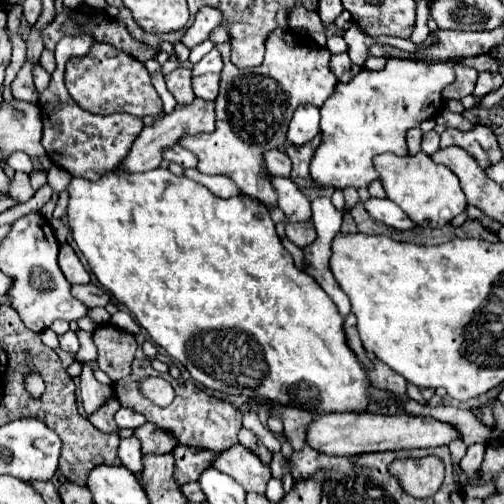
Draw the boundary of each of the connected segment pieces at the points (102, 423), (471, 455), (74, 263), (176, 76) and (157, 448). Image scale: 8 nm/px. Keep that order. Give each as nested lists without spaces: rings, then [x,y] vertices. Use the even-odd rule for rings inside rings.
[[[111,398],[95,416],[91,416],[89,420],[91,420],[91,424],[95,426],[95,428],[99,428],[101,432],[119,432],[119,426],[115,424],[115,420],[113,420],[113,416],[115,416],[115,412],[119,410],[121,406],[119,406],[119,402],[115,400],[115,398]]]
[[[471,444],[467,448],[467,454],[461,460],[461,470],[467,476],[467,482],[479,480],[479,476],[481,476],[479,470],[481,470],[483,454],[485,454],[485,444]]]
[[[63,244],[59,250],[59,266],[71,284],[87,284],[89,282],[89,272],[79,262],[77,254],[73,252],[73,248],[69,244]]]
[[[179,66],[177,70],[165,74],[165,82],[167,82],[167,90],[175,96],[175,100],[179,104],[189,104],[193,100],[193,88],[191,88],[191,68],[187,66]]]
[[[151,422],[137,428],[135,436],[141,440],[143,454],[167,454],[179,444],[169,430],[159,428],[157,424],[151,424]]]

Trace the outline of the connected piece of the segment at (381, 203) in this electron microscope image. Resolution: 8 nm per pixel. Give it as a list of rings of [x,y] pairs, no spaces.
[[[369,198],[365,202],[365,208],[375,220],[379,220],[391,228],[397,228],[397,230],[415,228],[415,222],[409,220],[409,216],[389,198]]]

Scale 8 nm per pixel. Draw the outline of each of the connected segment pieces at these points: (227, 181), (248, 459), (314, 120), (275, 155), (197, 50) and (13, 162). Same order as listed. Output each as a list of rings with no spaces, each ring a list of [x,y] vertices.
[[[193,168],[193,170],[189,170],[189,178],[193,178],[199,184],[205,184],[219,198],[231,198],[231,196],[239,194],[237,184],[227,176],[207,176],[207,174],[201,174],[197,168]]]
[[[241,444],[221,452],[219,460],[215,460],[213,466],[219,472],[237,480],[247,492],[263,494],[265,486],[271,478],[269,464],[263,464],[257,454],[253,454],[249,448],[245,448]]]
[[[299,106],[289,124],[287,138],[301,146],[313,140],[319,134],[319,108],[317,106]]]
[[[267,150],[267,152],[263,152],[263,158],[265,158],[269,174],[289,178],[289,174],[291,174],[291,160],[287,158],[285,152],[281,152],[281,150]]]
[[[205,40],[203,44],[197,44],[197,46],[191,50],[189,62],[191,62],[191,64],[197,64],[197,62],[199,62],[199,60],[201,60],[201,58],[203,58],[203,56],[213,48],[213,46],[215,46],[215,44],[213,44],[211,40]]]
[[[23,152],[13,154],[7,163],[14,171],[25,172],[26,174],[30,174],[31,172],[30,164],[32,164],[32,160]]]

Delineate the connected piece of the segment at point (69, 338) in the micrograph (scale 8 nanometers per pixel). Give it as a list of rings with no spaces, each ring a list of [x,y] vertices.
[[[65,332],[63,336],[59,336],[59,348],[63,352],[71,352],[71,354],[77,354],[79,350],[79,340],[77,340],[77,334],[75,332]]]

